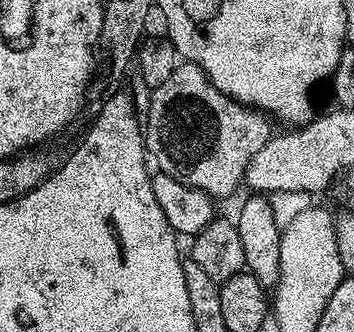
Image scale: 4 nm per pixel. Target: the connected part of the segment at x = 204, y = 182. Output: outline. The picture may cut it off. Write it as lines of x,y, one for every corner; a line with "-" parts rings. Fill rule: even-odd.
189,62
178,63
171,76
160,82
160,86
156,86
149,95
150,105
144,108
144,139
149,159
158,163
157,171
168,174
176,178
176,182
212,198
230,196
238,187
241,189
246,168
252,158
256,158
256,154
264,150
272,135
271,121
266,113
259,112
256,108
248,108
232,97
225,96
223,92
216,90
216,86
204,74
199,64

